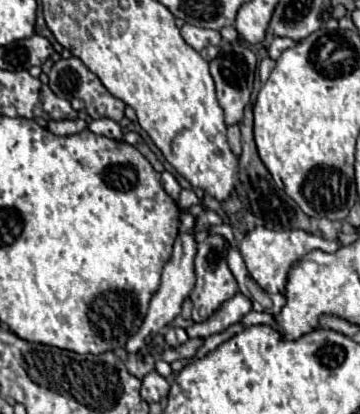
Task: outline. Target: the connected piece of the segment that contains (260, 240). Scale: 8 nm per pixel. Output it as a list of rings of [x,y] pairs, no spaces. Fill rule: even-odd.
[[[253,229],[251,233],[247,233],[243,237],[243,241],[239,243],[239,251],[247,263],[247,269],[251,273],[251,277],[261,285],[261,289],[265,289],[267,293],[279,293],[285,289],[287,283],[287,275],[291,265],[303,257],[305,253],[313,251],[313,249],[321,249],[327,253],[333,253],[335,249],[339,249],[339,241],[329,241],[321,235],[313,235],[309,231],[303,229],[293,229],[293,231],[273,231],[273,229]]]

